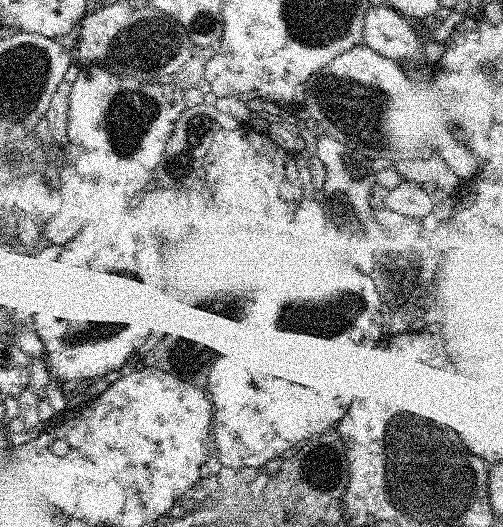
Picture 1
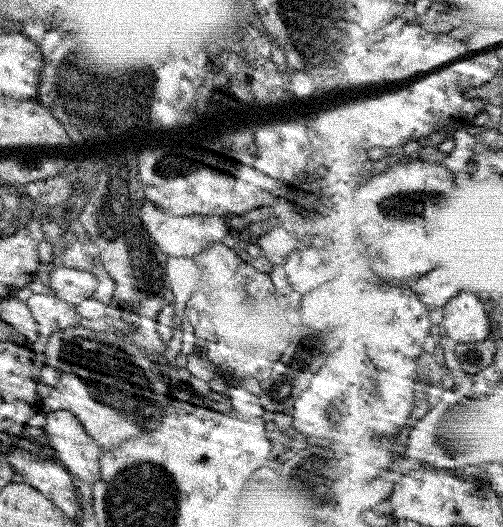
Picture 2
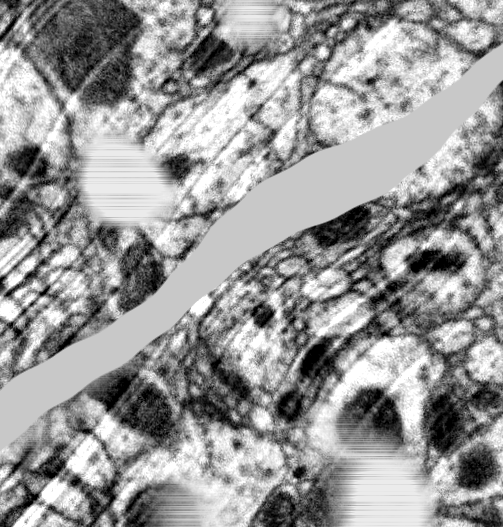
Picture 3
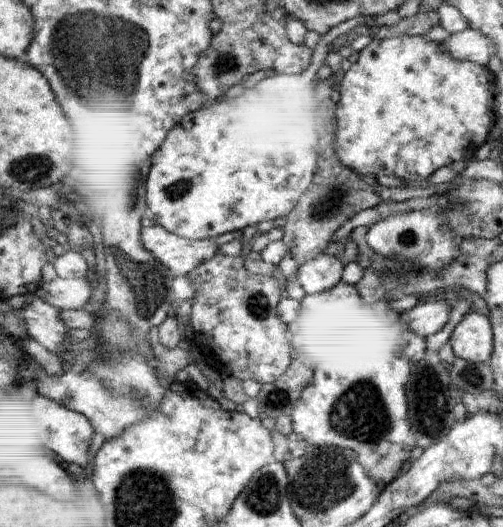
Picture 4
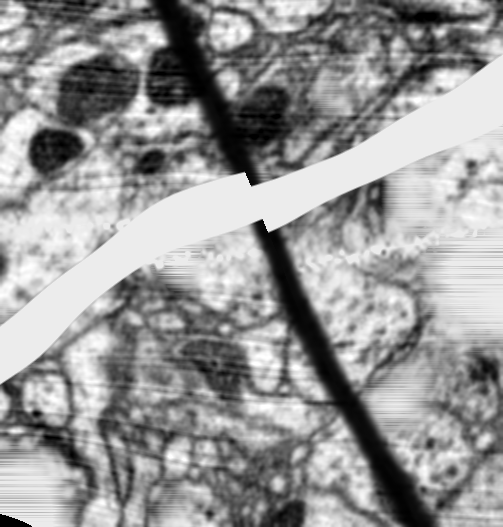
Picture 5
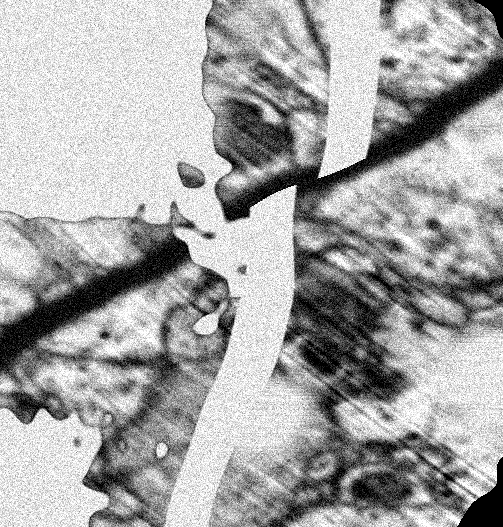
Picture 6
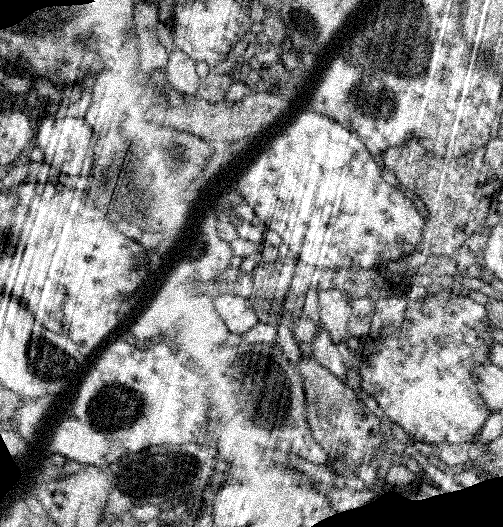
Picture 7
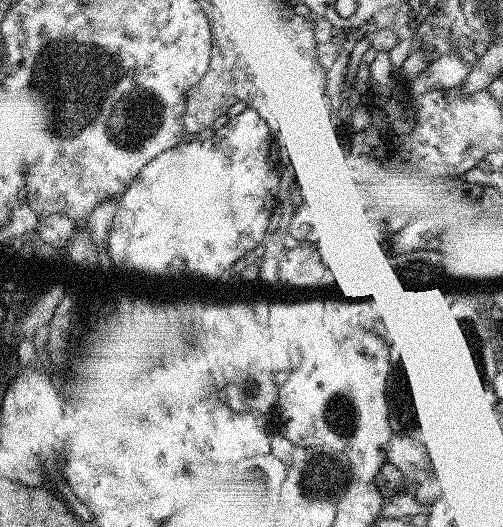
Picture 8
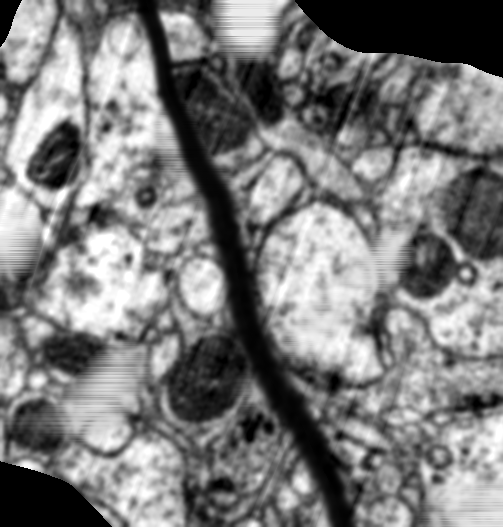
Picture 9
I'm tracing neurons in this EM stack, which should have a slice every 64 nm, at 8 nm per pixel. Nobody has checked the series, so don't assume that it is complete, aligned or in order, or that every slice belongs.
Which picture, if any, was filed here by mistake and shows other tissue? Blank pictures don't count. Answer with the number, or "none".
6

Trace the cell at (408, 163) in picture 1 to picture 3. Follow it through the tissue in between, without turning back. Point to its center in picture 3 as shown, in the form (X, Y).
(45, 313)

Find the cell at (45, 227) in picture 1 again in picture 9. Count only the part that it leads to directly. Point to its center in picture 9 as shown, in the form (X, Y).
(167, 347)

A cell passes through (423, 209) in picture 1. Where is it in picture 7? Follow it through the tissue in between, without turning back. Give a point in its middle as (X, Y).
(180, 69)

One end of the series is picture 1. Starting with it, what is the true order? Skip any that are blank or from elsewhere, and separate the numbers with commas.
1, 2, 3, 4, 5, 7, 8, 9

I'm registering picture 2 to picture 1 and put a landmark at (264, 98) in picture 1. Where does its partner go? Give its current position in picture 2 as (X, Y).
(211, 412)

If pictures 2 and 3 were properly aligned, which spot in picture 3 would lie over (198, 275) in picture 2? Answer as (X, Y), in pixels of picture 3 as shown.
(215, 298)

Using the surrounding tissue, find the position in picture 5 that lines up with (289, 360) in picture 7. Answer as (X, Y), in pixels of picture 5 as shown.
(291, 144)

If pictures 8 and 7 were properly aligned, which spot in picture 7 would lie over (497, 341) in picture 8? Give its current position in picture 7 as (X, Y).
(184, 501)

